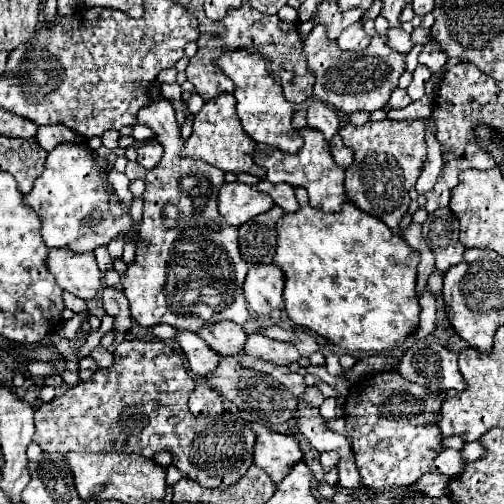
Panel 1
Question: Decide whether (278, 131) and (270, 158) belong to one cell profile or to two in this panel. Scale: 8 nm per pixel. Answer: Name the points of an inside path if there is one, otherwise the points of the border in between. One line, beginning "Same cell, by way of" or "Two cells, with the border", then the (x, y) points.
Two cells, with the border (256, 144), (270, 145), (285, 153), (297, 153), (302, 147), (302, 139), (297, 135), (296, 130)

